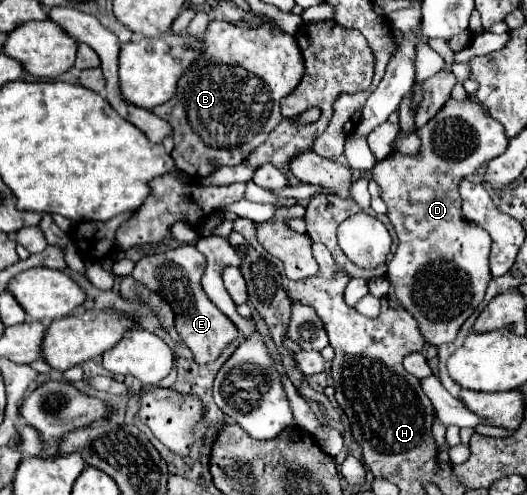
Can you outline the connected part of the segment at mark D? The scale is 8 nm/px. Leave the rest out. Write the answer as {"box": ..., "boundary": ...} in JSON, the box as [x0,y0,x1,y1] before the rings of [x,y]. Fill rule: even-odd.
{"box":[371,97,509,347],"boundary":[[[449,97],[445,107],[441,107],[441,111],[427,125],[417,129],[417,135],[421,137],[421,149],[417,155],[391,153],[387,159],[375,163],[371,175],[381,187],[381,199],[387,205],[387,217],[399,237],[399,247],[393,259],[387,263],[387,277],[395,287],[395,295],[401,305],[417,321],[423,339],[439,347],[457,337],[457,331],[465,319],[483,301],[487,283],[491,281],[489,233],[463,217],[459,183],[469,173],[475,173],[483,163],[501,155],[509,141],[501,125],[497,125],[497,121],[493,121],[493,117],[489,117],[489,113],[485,113],[483,107],[469,97],[465,101],[455,101]]]}

